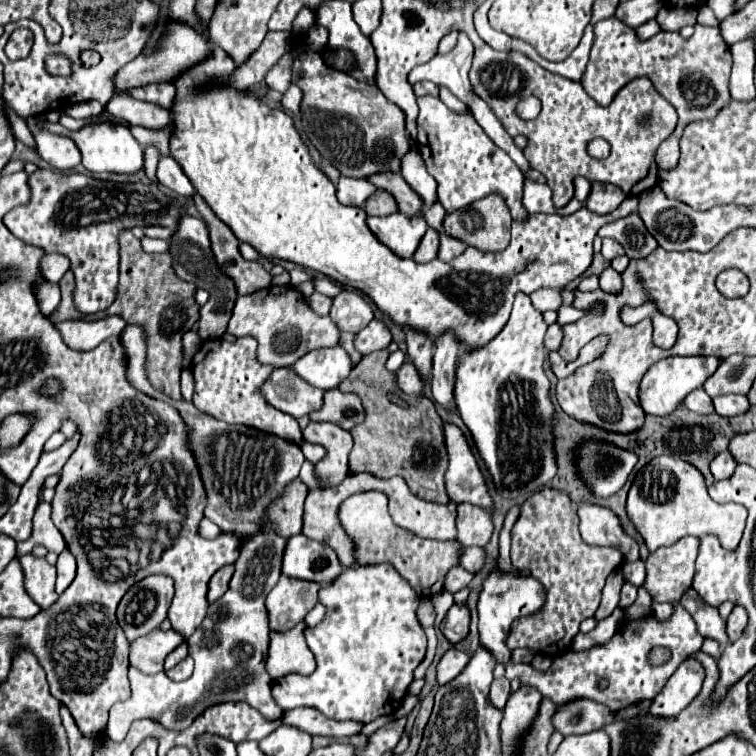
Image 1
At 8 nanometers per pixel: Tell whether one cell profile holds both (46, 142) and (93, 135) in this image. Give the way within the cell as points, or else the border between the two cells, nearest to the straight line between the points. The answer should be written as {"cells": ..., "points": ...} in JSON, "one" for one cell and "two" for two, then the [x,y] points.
{"cells":"two","points":[[35,118],[39,130],[44,129],[52,132],[52,134],[70,136],[79,147],[82,165]]}

